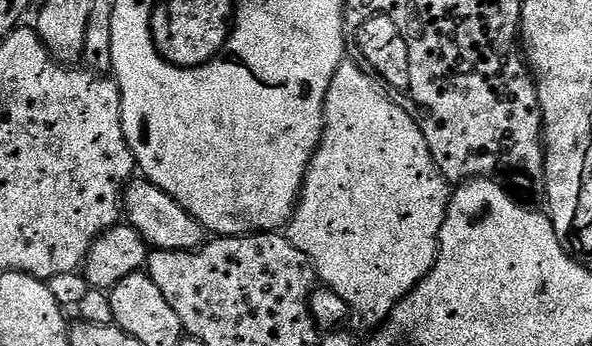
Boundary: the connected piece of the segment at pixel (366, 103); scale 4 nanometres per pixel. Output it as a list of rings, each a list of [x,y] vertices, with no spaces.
[[[346,58],[338,66],[334,74],[334,82],[330,82],[330,90],[326,94],[324,103],[324,133],[308,167],[308,173],[300,191],[300,200],[286,225],[286,235],[299,252],[306,254],[306,258],[310,258],[319,283],[323,287],[338,294],[338,298],[342,298],[342,302],[346,302],[346,306],[355,315],[357,312],[366,323],[380,326],[388,319],[394,306],[398,306],[402,298],[411,294],[418,286],[418,282],[422,282],[422,278],[426,278],[436,264],[436,251],[440,248],[440,231],[448,209],[450,181],[438,170],[430,154],[430,146],[426,146],[426,138],[422,138],[422,130],[418,130],[414,118],[410,118],[406,110],[399,108],[379,83],[376,83],[377,85],[372,83],[376,83],[373,77],[355,59]]]

